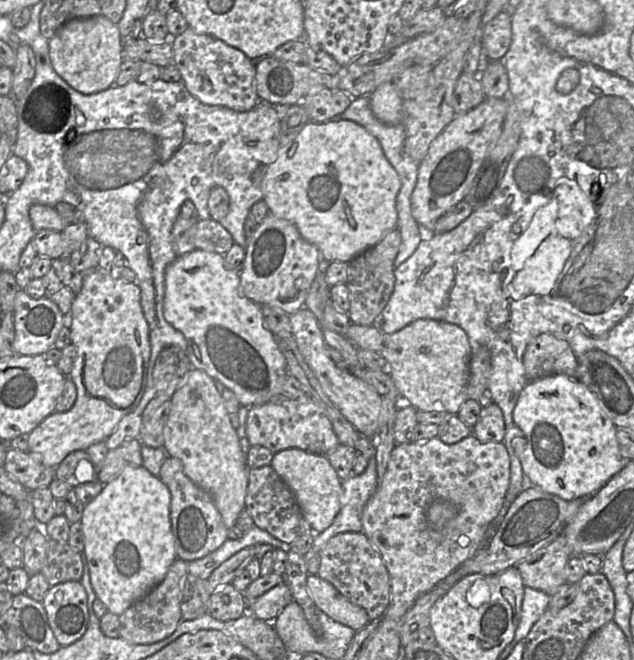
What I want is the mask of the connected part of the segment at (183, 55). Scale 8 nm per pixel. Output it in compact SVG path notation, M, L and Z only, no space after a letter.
M188 27L172 40L174 64L178 67L188 92L206 105L223 106L246 112L260 101L255 83L255 61L241 50L207 34L197 34Z

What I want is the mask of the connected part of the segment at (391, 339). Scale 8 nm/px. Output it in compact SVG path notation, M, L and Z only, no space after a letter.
M423 318L389 334L373 325L351 323L345 337L356 347L376 351L387 360L387 371L400 395L400 401L404 400L417 410L457 414L468 399L467 385L472 349L467 333L460 326Z

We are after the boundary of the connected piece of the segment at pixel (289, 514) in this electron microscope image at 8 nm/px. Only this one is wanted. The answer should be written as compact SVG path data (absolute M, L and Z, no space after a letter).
M272 465L249 469L245 507L256 526L288 544L303 534L311 533L312 528L304 518L294 493Z

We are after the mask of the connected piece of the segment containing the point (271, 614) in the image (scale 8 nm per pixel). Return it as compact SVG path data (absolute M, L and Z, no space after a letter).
M283 582L261 595L255 600L250 600L249 611L263 621L273 622L278 614L293 601L289 587Z

